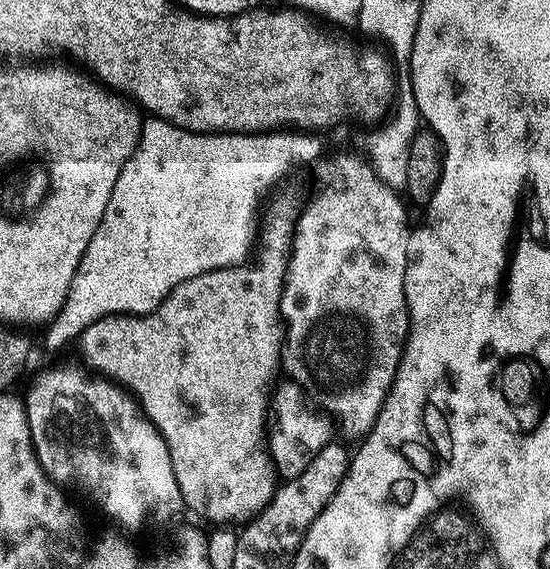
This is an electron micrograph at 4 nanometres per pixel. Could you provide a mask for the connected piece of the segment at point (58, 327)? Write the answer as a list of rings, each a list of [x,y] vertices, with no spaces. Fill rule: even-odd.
[[[147,117],[142,124],[138,146],[120,168],[116,184],[112,184],[108,208],[104,208],[104,216],[92,240],[88,240],[88,248],[84,248],[64,304],[45,327],[47,348],[58,350],[68,345],[73,338],[74,341],[81,339],[90,325],[96,320],[107,318],[109,314],[153,314],[155,308],[184,280],[192,280],[209,270],[218,270],[218,242],[226,246],[228,260],[234,262],[234,258],[242,258],[240,250],[246,250],[246,218],[250,218],[250,202],[254,202],[254,194],[258,194],[264,186],[260,180],[256,180],[256,172],[248,160],[248,148],[250,144],[244,144],[244,140],[217,138],[215,134],[196,134],[193,130],[181,130],[163,118]],[[226,178],[242,178],[232,180],[238,182],[238,188],[232,190],[230,196],[240,196],[240,190],[244,196],[240,198],[244,202],[234,202],[234,198],[230,198],[228,236]]]

